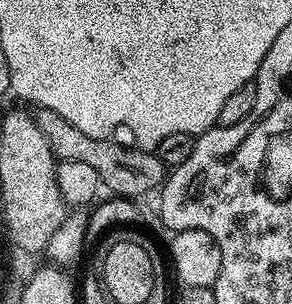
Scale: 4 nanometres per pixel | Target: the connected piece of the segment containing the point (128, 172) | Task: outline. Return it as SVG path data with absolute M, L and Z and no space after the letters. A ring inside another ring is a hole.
M38 107L35 112L35 119L43 138L47 138L47 146L51 146L54 157L58 161L83 162L86 166L92 166L95 174L99 174L102 185L109 188L110 193L121 198L141 198L144 192L149 192L158 187L167 175L165 164L152 151L136 146L124 148L121 144L116 144L116 139L100 140L91 138L88 134L83 134L76 126L71 126L67 118L59 118L51 110Z

